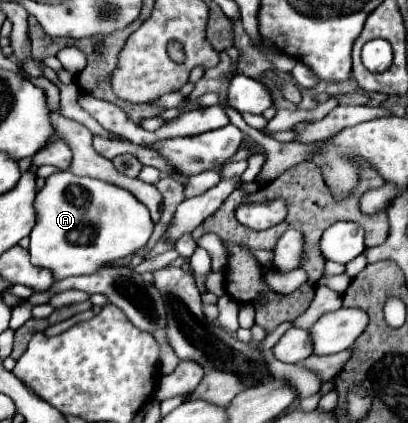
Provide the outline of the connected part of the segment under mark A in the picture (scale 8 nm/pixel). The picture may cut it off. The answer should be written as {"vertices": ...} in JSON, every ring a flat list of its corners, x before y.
{"vertices":[[56,171,46,179,44,187,36,195,34,213,36,213,36,223,32,227,30,247,28,247,32,265,52,269,56,279,64,279,70,275,88,275,100,269,100,265,136,253,146,245,154,227,146,205,140,205,140,201,136,201,132,193,124,191,122,187,104,183,100,179,78,177,70,171]]}

